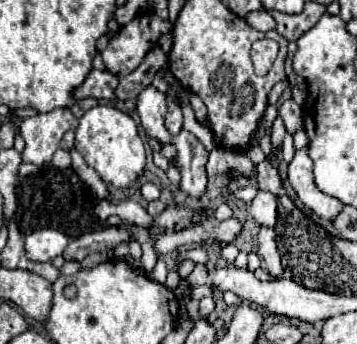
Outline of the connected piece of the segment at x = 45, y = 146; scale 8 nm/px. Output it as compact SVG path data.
M57 108L33 118L25 118L19 126L21 136L25 138L25 150L21 152L23 162L43 166L49 164L53 152L59 148L59 142L67 130L77 128L77 118L69 108Z

